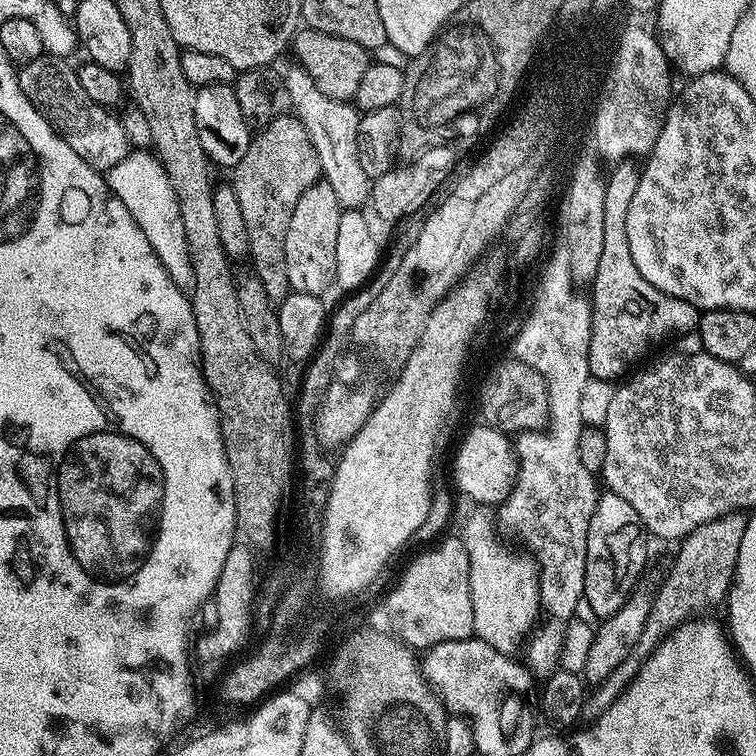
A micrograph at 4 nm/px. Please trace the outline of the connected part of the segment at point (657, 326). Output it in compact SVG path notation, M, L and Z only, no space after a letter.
M632 158L621 159L613 163L616 165L611 166L607 173L602 258L599 259L596 275L590 280L592 333L588 370L595 379L609 382L619 381L629 371L627 368L635 360L642 359L655 344L663 340L675 341L687 332L697 331L702 315L701 309L690 302L674 298L658 290L658 286L650 286L650 282L642 278L638 266L634 266L630 238L626 236L626 218L642 171L641 165L636 163Z

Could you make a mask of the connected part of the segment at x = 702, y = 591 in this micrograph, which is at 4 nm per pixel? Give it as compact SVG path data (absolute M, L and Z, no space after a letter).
M744 510L726 512L698 526L679 541L676 561L673 562L664 585L655 589L652 609L646 618L642 634L638 634L638 642L632 647L630 654L626 654L626 658L622 658L622 662L614 666L612 673L587 693L582 715L585 721L591 722L599 718L628 689L641 666L650 659L663 640L667 640L684 624L707 617L711 613L708 611L719 600L721 603L727 597L732 575L736 573L738 546L742 546L742 534L746 534L748 517L749 513Z

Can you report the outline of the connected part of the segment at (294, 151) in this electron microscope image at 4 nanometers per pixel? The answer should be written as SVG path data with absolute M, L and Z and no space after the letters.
M294 114L274 118L270 126L253 135L246 158L236 164L231 176L230 183L238 194L242 219L246 222L251 271L272 301L282 301L290 291L286 278L286 230L290 230L290 218L294 206L298 206L298 198L322 176L318 154L310 142L310 134L306 134L306 126Z

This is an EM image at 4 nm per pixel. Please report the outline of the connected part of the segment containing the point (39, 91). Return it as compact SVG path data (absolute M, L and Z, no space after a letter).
M45 54L23 65L18 72L22 90L74 154L81 156L91 168L113 168L130 151L121 121L110 114L109 109L90 102L86 90L82 90L82 82L78 82L76 68L68 63L67 59Z

